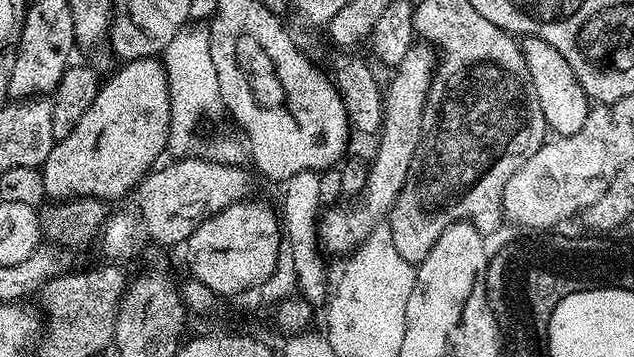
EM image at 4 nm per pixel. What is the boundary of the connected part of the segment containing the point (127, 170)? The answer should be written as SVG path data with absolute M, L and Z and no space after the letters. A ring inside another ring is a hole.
M157 57L130 59L98 86L95 101L79 117L79 125L54 142L47 161L39 168L45 194L53 201L78 197L124 200L154 170L168 142L169 86L164 62Z

